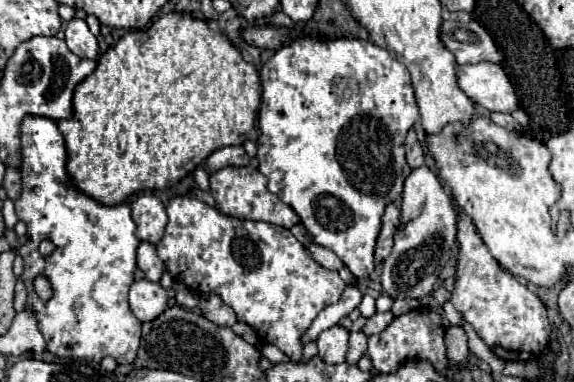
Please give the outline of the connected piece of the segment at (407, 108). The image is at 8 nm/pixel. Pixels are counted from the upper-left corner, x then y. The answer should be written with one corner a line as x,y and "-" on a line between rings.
302,37
302,39
292,41
290,47
282,47
274,53
274,57
262,67
260,81
262,81
262,107
258,115
260,137
256,143
258,143
258,161
260,161
258,169
262,175
266,175
268,189
276,193
286,205
290,205
298,213
302,225
308,229
316,245
332,249
342,259
344,267
348,267
356,279
368,277
374,271
374,245
376,245
376,237
380,231
380,219
382,219
384,207
400,197
404,179
410,175
408,163
404,159
404,139
406,139
408,129
420,119
420,113
418,113
418,105
414,99
414,89
412,89
408,69
400,65
400,61
396,61
386,49
378,47
372,41
346,39
346,37
318,41
318,39

